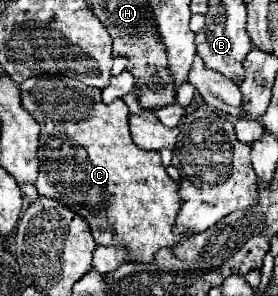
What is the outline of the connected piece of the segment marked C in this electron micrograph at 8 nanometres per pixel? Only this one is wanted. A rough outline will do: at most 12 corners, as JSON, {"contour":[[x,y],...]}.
{"contour":[[60,74],[20,84],[40,196],[152,262],[184,238],[124,100]]}

